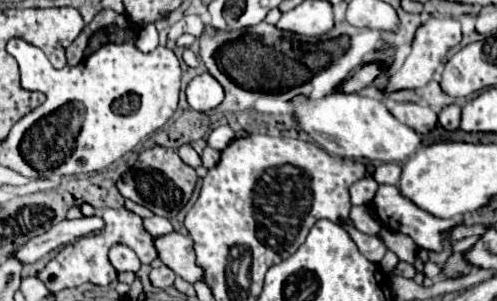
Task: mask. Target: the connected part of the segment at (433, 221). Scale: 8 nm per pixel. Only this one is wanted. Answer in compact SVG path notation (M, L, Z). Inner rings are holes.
M381 185L379 187L379 193L375 195L373 206L383 219L388 219L384 221L388 226L399 231L399 233L409 235L421 249L435 251L435 253L443 251L443 241L449 239L449 229L455 227L455 225L459 225L455 219L439 219L439 217L435 217L435 215L419 209L413 201L409 201L407 197L403 197L401 191L397 187L393 187L393 185Z

